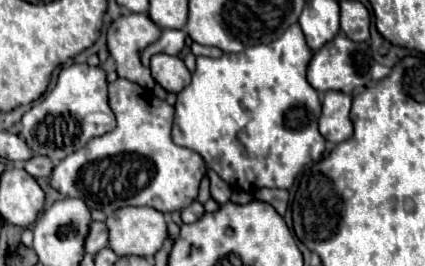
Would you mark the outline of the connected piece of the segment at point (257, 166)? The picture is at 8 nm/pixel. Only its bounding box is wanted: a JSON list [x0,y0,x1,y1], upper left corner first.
[173,24,325,192]

